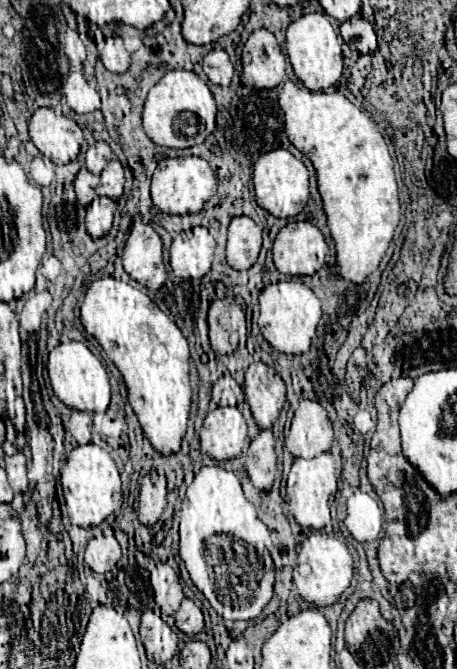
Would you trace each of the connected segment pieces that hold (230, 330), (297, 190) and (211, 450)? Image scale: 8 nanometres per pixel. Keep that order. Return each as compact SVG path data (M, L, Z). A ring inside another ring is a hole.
M218 299L208 311L208 336L217 355L230 355L246 343L246 319L242 307L232 299Z
M272 149L270 153L264 153L254 165L252 181L256 191L256 203L274 217L296 217L304 209L310 195L306 165L286 149Z
M236 407L212 409L202 425L202 453L214 461L236 459L248 441L248 429L242 413Z

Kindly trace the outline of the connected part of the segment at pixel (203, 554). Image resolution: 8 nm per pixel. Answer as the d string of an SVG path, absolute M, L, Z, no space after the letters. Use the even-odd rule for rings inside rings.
M218 465L202 467L180 509L180 559L192 583L224 619L254 619L272 599L274 563L268 545L270 531L246 501L238 477Z

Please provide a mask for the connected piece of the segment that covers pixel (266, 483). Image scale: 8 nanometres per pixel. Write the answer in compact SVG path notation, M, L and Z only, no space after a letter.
M260 431L248 449L246 471L258 491L270 491L276 479L276 451L272 431Z

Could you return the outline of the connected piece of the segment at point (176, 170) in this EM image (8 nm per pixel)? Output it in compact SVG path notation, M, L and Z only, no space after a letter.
M176 157L162 159L152 175L152 201L168 215L188 215L200 213L204 203L216 193L216 175L208 161L200 157Z

